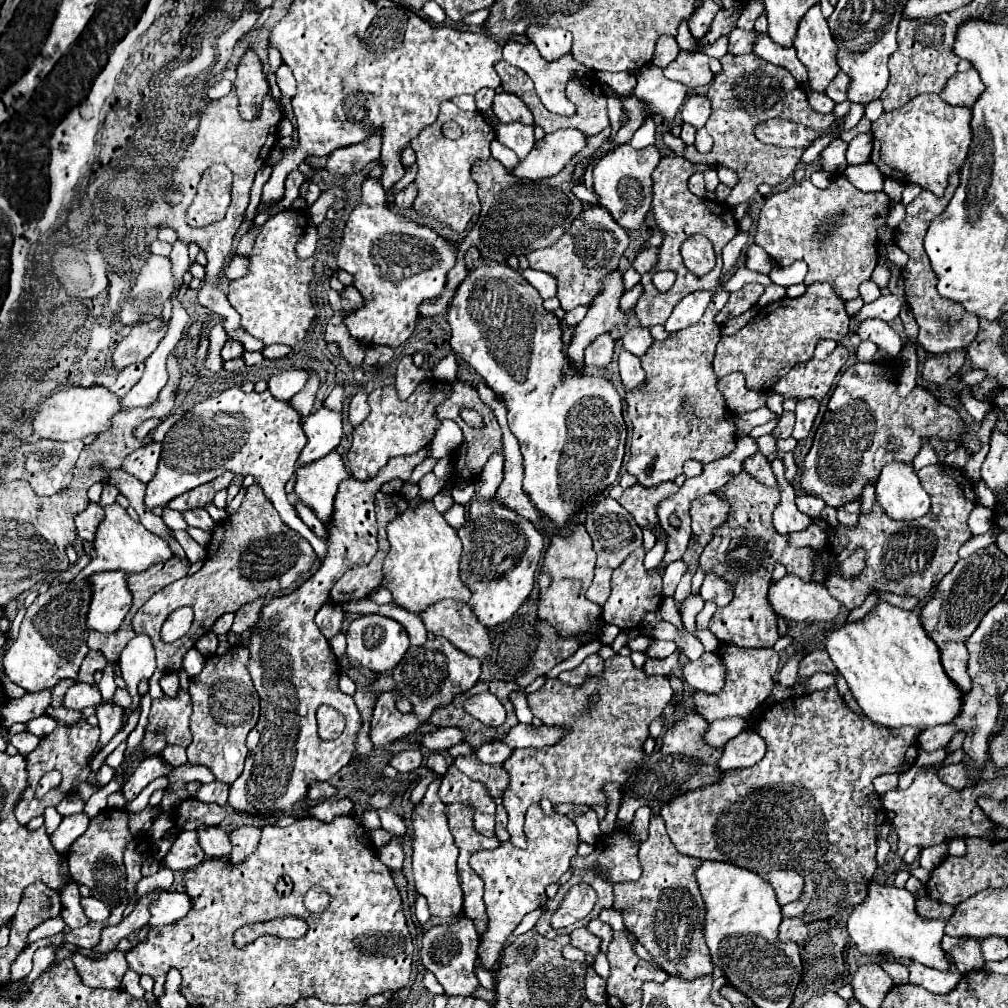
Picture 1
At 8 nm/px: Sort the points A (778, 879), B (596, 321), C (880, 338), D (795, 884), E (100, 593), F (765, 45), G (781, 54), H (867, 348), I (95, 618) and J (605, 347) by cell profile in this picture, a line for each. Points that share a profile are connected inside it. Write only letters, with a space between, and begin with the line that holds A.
A D
B
C
E I
F G
H
J

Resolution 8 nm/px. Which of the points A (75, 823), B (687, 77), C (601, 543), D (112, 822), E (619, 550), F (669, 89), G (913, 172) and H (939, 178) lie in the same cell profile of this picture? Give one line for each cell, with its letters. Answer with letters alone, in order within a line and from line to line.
A
B
C E
D
F
G H

